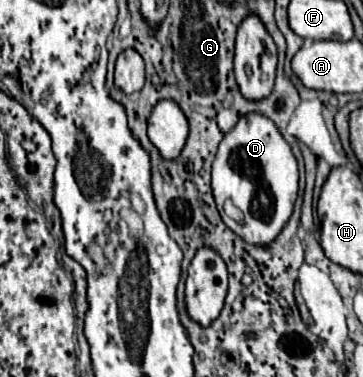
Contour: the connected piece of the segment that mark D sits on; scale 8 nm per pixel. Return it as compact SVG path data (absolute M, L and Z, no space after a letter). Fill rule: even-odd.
M261 113L243 115L235 129L229 131L221 141L211 175L215 203L225 225L253 245L271 243L291 217L299 189L297 159L289 143L279 133L277 125ZM225 199L231 199L233 205L241 209L243 221L227 217L227 213L223 211Z

